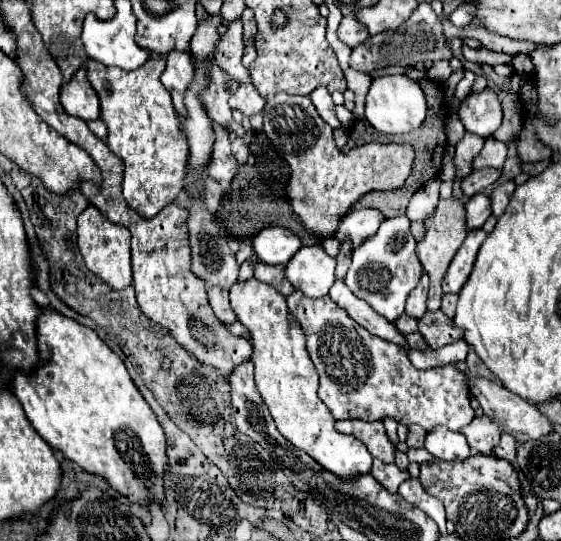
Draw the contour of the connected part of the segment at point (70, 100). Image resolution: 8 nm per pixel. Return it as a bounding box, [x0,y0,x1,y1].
[60,67,100,121]

